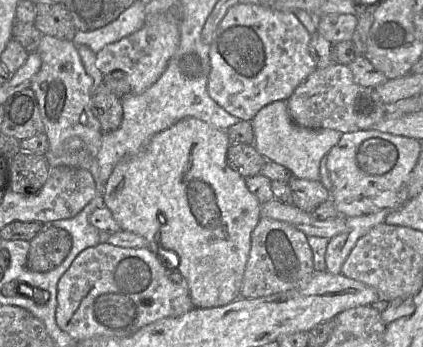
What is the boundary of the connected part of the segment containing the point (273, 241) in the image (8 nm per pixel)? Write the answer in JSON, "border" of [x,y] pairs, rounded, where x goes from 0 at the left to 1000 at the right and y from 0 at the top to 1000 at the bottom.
{"border":[[[615,625],[593,677],[567,856],[605,862],[688,839],[719,821],[740,787],[740,729],[726,680],[676,640]]]}

